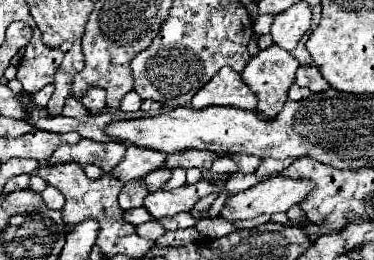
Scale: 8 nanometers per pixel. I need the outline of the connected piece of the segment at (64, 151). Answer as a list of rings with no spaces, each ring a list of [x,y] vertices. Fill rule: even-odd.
[[[80,139],[76,145],[62,145],[48,161],[64,163],[64,161],[78,161],[80,165],[98,165],[104,173],[112,171],[124,157],[126,145],[110,141],[98,143],[92,139]]]

